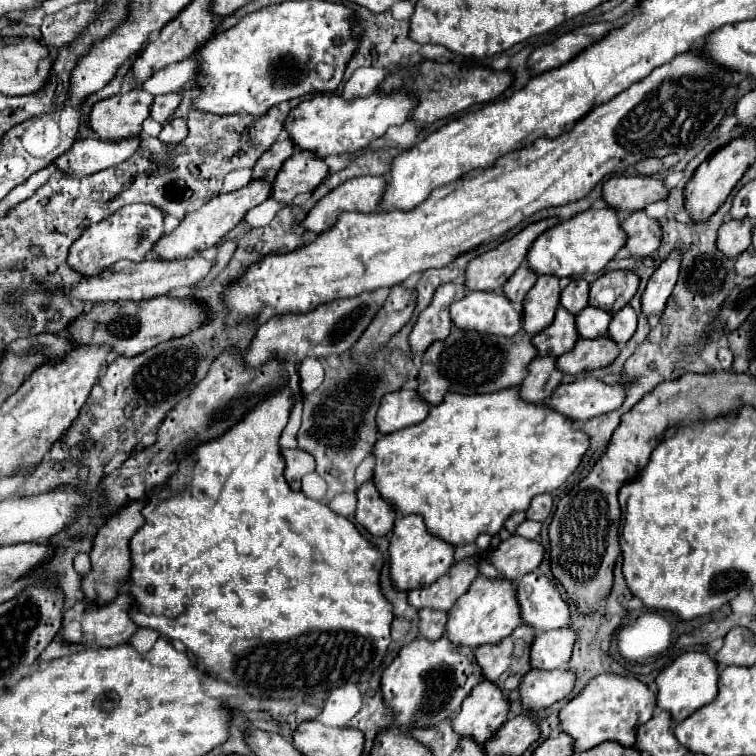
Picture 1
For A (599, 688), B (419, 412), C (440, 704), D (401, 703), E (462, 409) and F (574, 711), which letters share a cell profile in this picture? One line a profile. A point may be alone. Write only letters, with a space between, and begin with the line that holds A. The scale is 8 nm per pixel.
A F
B
C D
E

